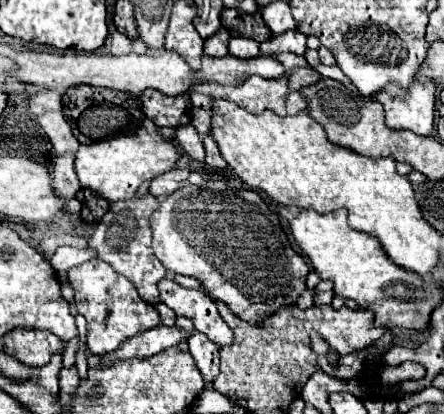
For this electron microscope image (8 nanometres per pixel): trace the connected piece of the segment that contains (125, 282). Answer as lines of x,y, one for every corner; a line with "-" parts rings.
100,258
88,260
80,266
70,268
68,278
76,292
76,308
88,322
86,342
88,342
90,352
94,354
114,352
128,338
162,324
158,310
152,304
146,304
140,300
134,284
122,274
118,274
114,268
110,268
110,264
106,264

